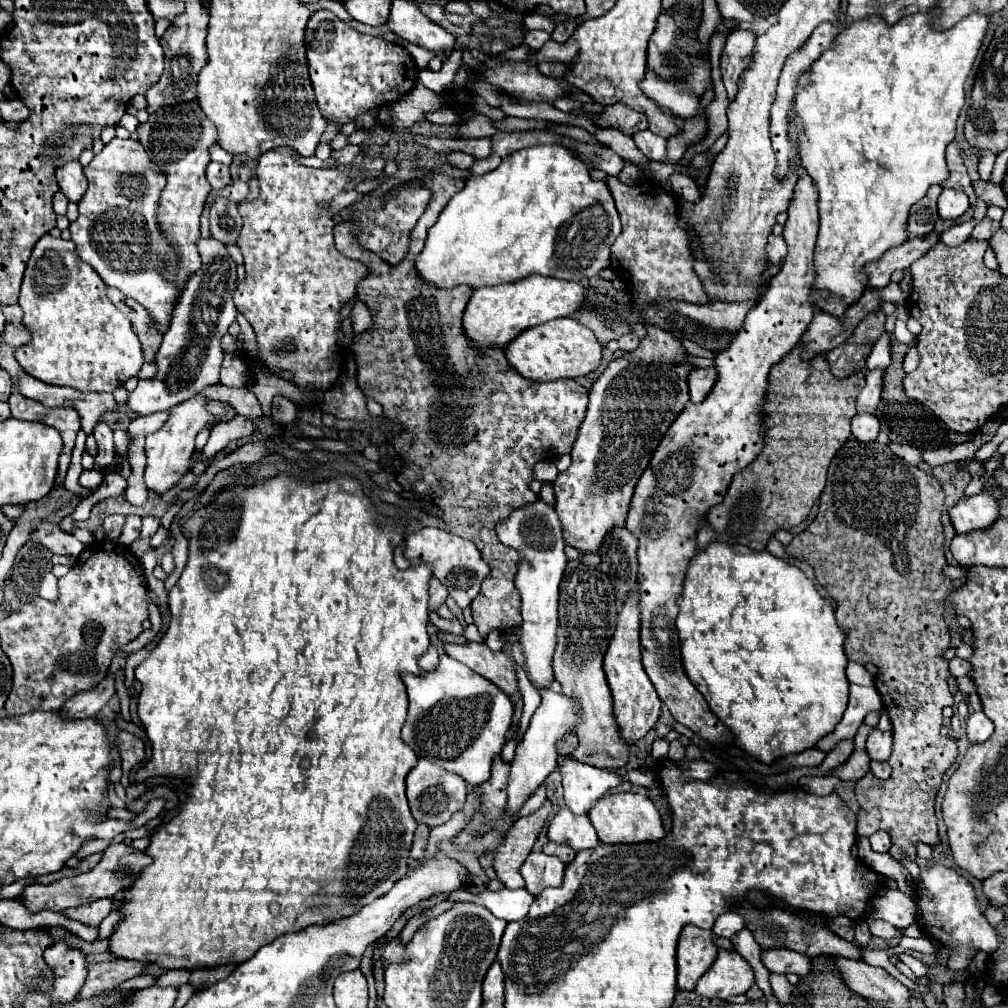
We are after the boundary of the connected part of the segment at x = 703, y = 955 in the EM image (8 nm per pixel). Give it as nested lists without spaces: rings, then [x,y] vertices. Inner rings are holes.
[[[687,925],[681,931],[677,945],[677,989],[693,991],[697,979],[717,959],[717,947],[711,939],[711,931]]]

